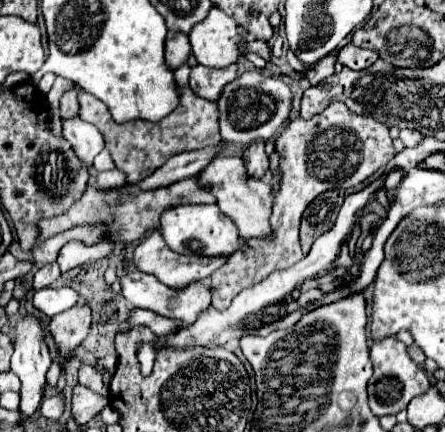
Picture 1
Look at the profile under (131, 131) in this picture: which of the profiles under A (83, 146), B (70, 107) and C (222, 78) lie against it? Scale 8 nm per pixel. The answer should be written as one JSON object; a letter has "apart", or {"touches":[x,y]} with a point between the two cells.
{"A":{"touches":[96,128]},"B":{"touches":[78,102]},"C":{"touches":[200,96]}}

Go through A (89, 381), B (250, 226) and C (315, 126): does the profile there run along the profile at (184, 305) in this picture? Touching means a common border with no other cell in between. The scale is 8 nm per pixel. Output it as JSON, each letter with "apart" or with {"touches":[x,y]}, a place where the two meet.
{"A":"apart","B":"apart","C":{"touches":[210,292]}}

